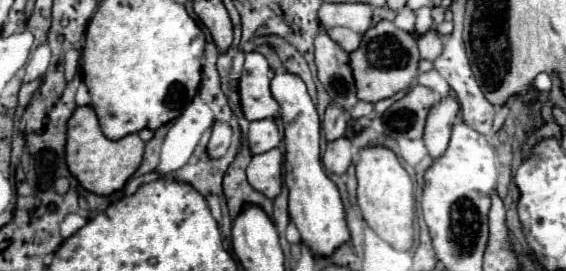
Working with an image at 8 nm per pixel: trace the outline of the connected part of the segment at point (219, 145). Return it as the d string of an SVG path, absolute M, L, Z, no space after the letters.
M218 121L218 123L212 127L212 137L210 137L208 147L206 147L208 157L212 157L212 159L222 157L222 155L226 153L228 145L230 145L230 137L232 137L230 127L228 127L226 123L220 123L220 121Z

